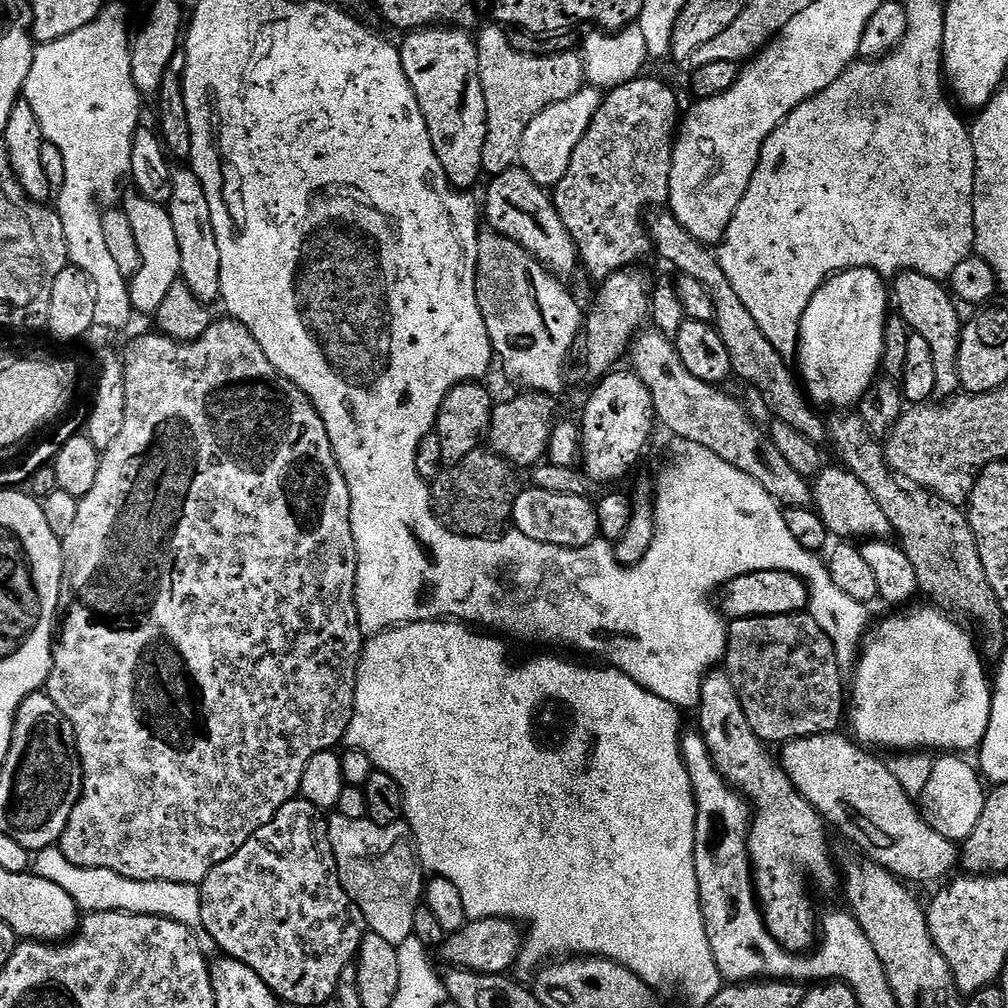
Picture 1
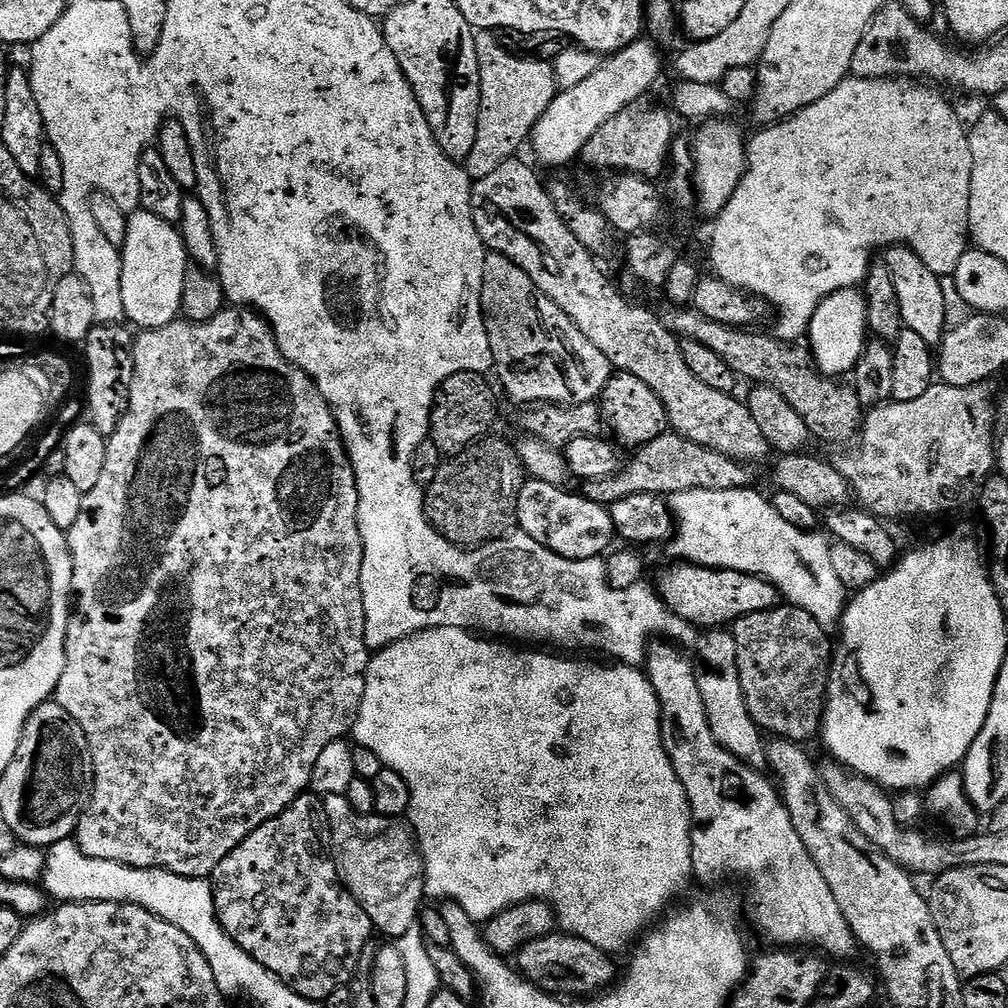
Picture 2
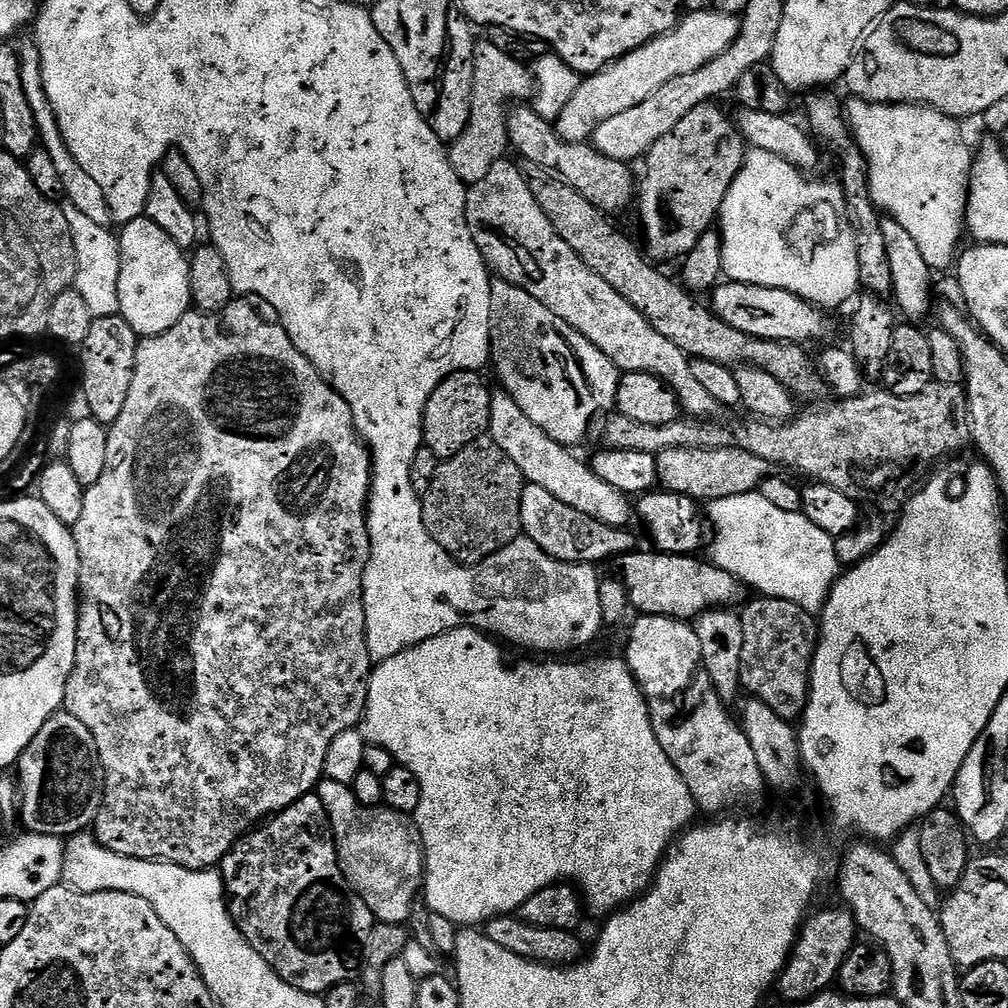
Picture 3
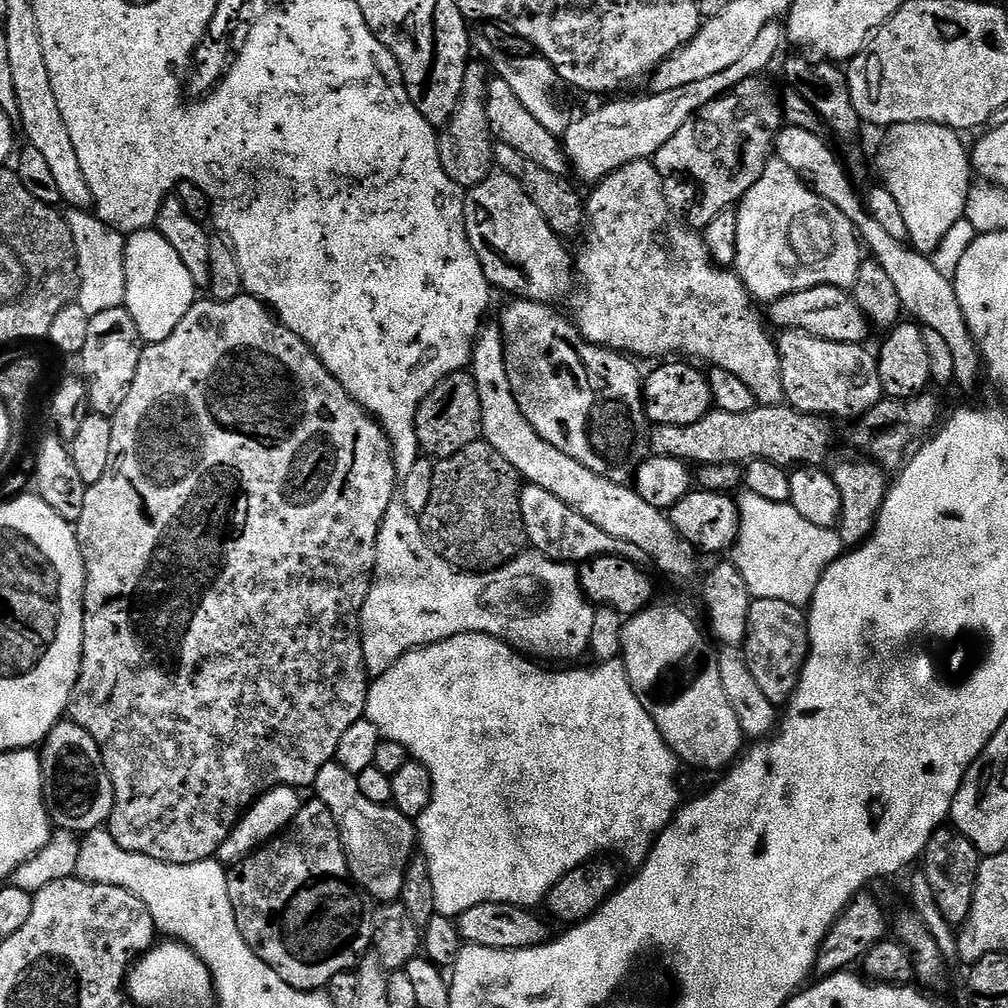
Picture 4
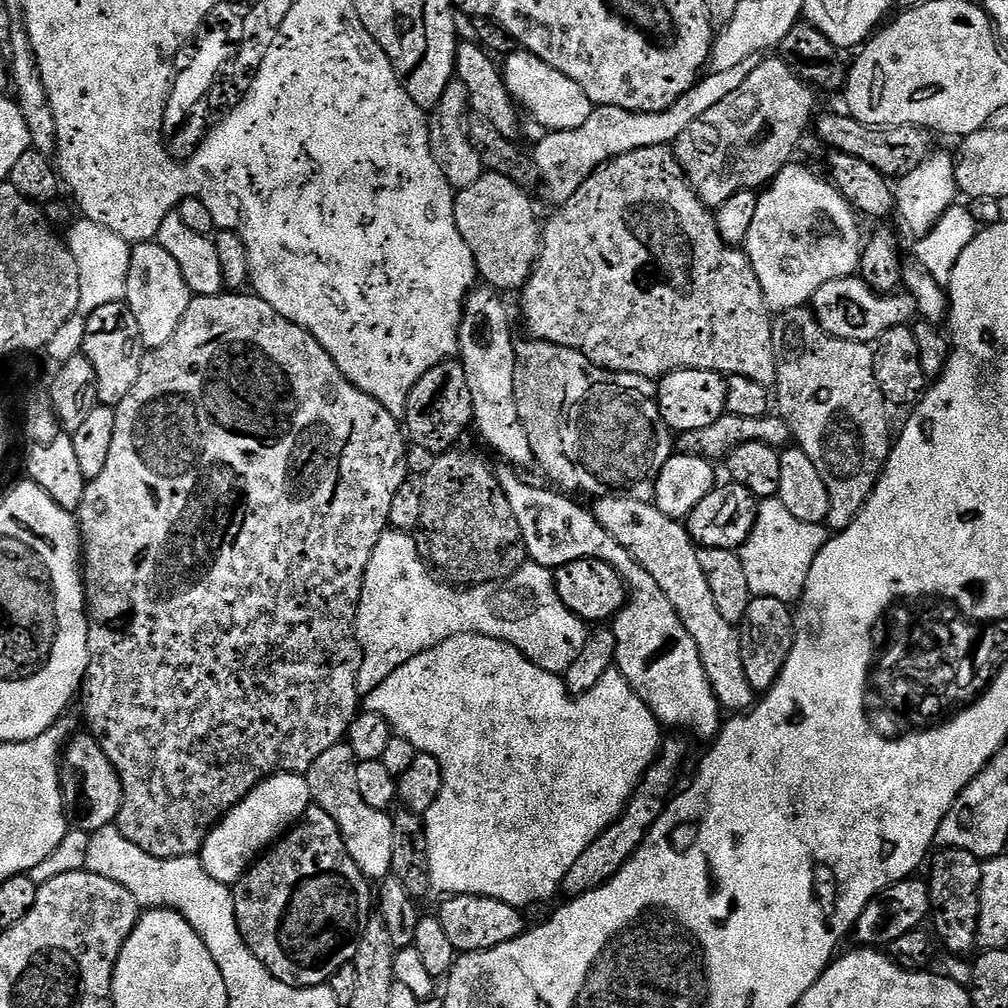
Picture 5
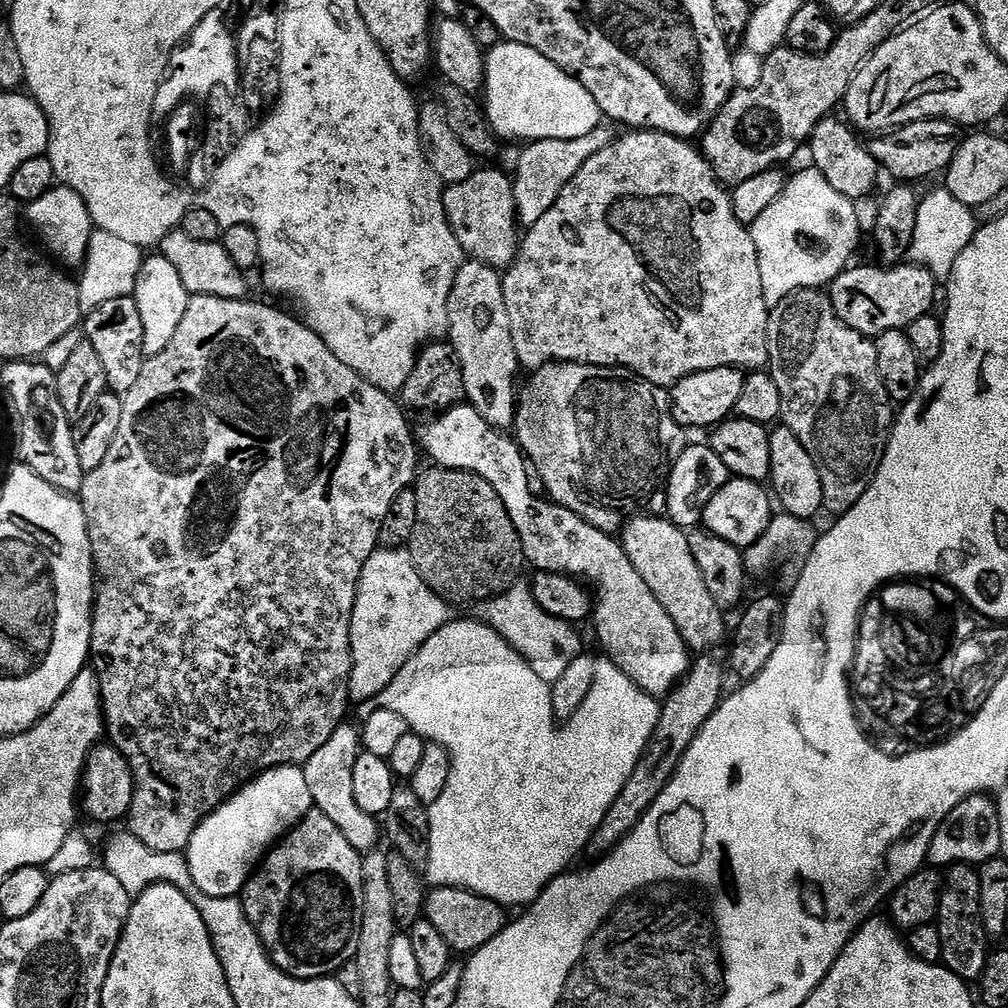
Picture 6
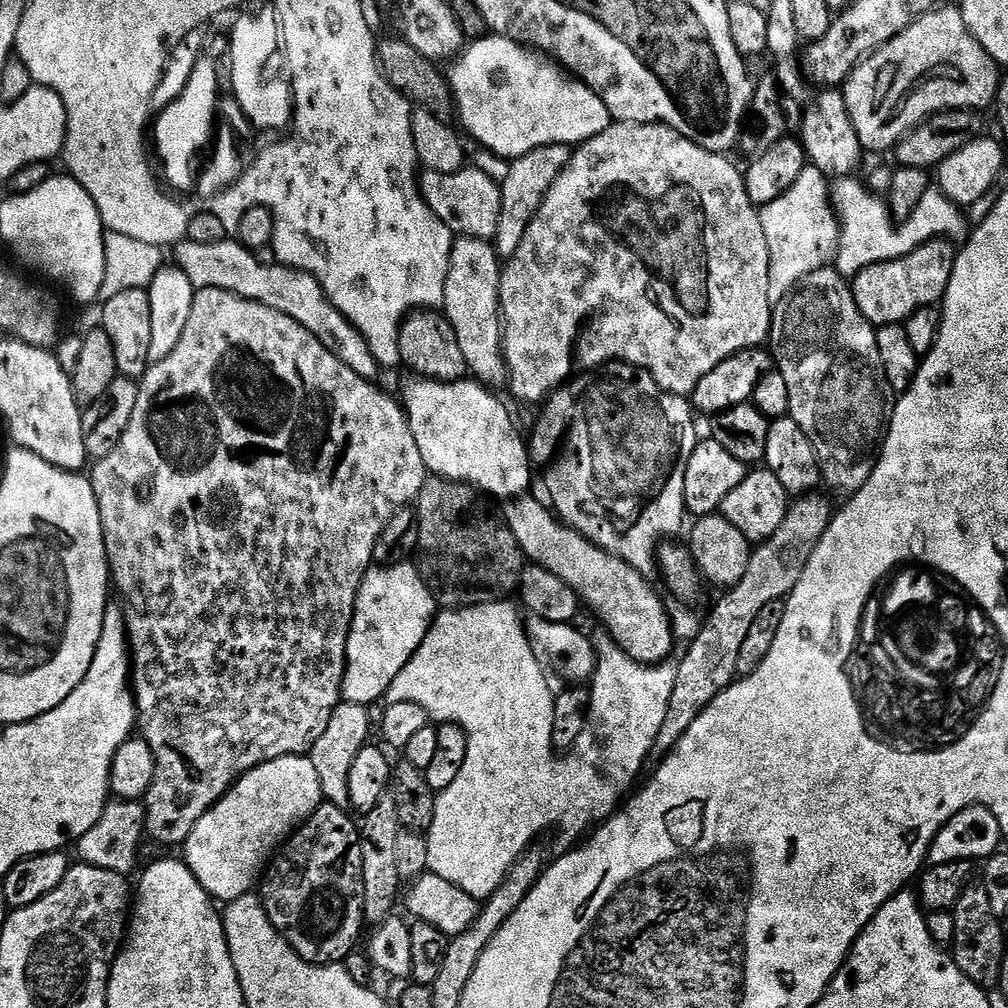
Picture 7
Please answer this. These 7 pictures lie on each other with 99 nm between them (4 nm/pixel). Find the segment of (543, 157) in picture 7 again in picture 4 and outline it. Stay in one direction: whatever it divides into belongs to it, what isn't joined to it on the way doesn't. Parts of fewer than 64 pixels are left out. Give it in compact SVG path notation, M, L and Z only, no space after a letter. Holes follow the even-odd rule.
M783 23L768 24L765 29L758 33L758 39L754 42L754 46L750 46L750 50L746 50L746 54L742 54L742 59L734 62L734 66L729 66L727 70L722 70L722 74L713 74L711 78L705 78L699 82L690 82L690 86L678 86L678 90L666 90L665 92L652 92L648 96L640 96L637 100L616 100L620 98L612 98L609 104L604 104L601 108L596 108L593 112L585 114L581 120L572 120L568 129L565 130L562 137L562 147L571 171L581 176L588 183L588 186L595 185L612 172L617 172L622 166L626 166L630 162L638 162L639 160L652 160L658 150L662 150L662 146L666 146L666 142L670 142L670 138L674 138L674 134L678 134L678 130L682 130L682 126L686 126L686 122L698 110L702 110L702 106L706 106L710 102L714 102L719 96L727 96L732 89L736 88L744 80L751 80L764 74L764 71L771 66L776 60L776 55L783 50L784 44L789 43L788 30Z

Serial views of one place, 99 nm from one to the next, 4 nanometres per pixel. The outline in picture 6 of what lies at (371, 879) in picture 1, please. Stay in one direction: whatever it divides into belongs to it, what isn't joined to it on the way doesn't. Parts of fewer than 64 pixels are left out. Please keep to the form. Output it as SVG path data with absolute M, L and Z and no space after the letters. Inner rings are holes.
M345 722L338 730L334 730L334 734L330 734L330 742L326 742L326 746L322 746L322 750L318 750L318 754L314 754L314 758L303 765L303 769L306 786L310 786L313 805L319 812L326 814L326 818L330 818L330 822L334 822L334 826L338 826L342 834L346 834L346 842L350 842L354 850L368 854L373 851L371 848L379 842L380 836L382 840L382 828L379 823L376 825L377 817L364 813L354 798L352 771L361 753L360 728L351 722Z

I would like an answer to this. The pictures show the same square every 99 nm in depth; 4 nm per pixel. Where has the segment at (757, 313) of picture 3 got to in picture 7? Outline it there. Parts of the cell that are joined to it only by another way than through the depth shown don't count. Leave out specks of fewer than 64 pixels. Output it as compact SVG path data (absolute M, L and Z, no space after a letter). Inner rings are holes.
M941 238L918 246L918 250L897 260L887 260L863 268L851 281L851 303L857 313L873 326L903 325L919 308L931 308L943 301L944 291L950 282L953 259L953 245L947 239Z

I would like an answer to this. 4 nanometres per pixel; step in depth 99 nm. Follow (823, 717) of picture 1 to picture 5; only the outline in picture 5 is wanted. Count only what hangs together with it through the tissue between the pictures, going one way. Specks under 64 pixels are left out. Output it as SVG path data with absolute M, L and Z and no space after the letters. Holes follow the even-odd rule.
M753 596L750 606L746 606L744 623L739 625L742 642L742 666L746 666L746 678L757 694L769 692L774 682L782 674L790 658L790 650L796 641L796 622L793 609L778 598Z

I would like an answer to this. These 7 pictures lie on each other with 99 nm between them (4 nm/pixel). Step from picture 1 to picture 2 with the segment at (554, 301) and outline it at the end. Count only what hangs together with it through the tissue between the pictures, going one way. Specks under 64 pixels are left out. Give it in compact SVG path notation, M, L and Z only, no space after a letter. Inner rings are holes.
M495 254L485 255L484 258L484 285L482 286L482 294L480 301L484 307L484 321L486 322L486 330L490 338L490 350L492 351L492 362L494 365L495 375L500 375L500 384L508 391L508 396L512 400L517 400L520 406L535 406L538 404L556 404L560 407L572 407L574 405L590 404L597 401L602 395L605 386L608 384L609 378L614 374L612 363L598 346L594 346L588 339L586 334L582 334L582 330L578 330L575 322L569 318L566 313L561 311L555 303L544 298L539 301L535 288L532 284L531 278L525 274L514 262L510 262L508 256L498 256ZM538 302L540 302L538 306ZM537 310L544 314L538 318Z

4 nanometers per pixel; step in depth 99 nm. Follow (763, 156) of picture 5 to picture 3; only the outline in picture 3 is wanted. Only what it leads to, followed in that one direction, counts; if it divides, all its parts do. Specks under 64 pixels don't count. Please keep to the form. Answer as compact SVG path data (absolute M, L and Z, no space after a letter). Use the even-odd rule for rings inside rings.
M709 102L690 110L690 114L686 114L686 118L682 118L682 122L678 122L678 126L670 130L670 134L658 138L658 142L654 142L654 146L648 151L648 169L644 172L644 181L642 178L638 184L638 201L640 200L640 220L644 223L644 240L648 243L646 252L653 261L683 261L690 250L694 250L698 238L713 231L722 210L722 202L738 170L742 170L745 138L735 119L731 115L727 116L722 109L715 108L716 106Z

